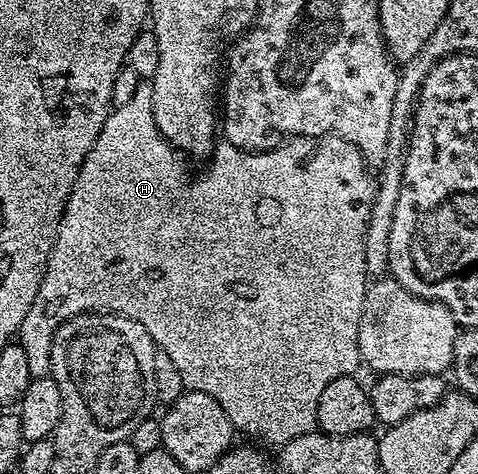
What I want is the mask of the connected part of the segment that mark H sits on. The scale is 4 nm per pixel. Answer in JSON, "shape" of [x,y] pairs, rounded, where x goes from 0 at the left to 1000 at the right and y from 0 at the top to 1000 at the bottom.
{"shape":[[[299,171],[266,219],[238,228],[224,245],[195,314],[186,314],[161,365],[161,382],[153,382],[153,399],[140,418],[111,525],[98,544],[98,565],[90,572],[82,616],[52,677],[44,677],[40,688],[38,730],[48,755],[56,759],[67,793],[98,795],[107,787],[107,722],[115,696],[136,675],[184,660],[272,665],[278,677],[303,686],[326,734],[354,749],[381,795],[385,819],[435,829],[454,844],[481,880],[485,899],[502,911],[517,909],[575,935],[573,941],[590,941],[609,926],[609,899],[617,890],[634,892],[661,873],[667,838],[684,812],[715,791],[741,793],[743,772],[753,772],[751,679],[772,595],[759,502],[768,489],[770,411],[780,395],[778,371],[776,378],[768,371],[770,354],[762,331],[734,302],[720,302],[707,289],[619,289],[573,314],[540,323],[500,319],[481,306],[460,308],[444,321],[437,340],[441,348],[425,365],[404,373],[381,344],[385,338],[377,321],[328,272],[318,226],[314,173]]]}

